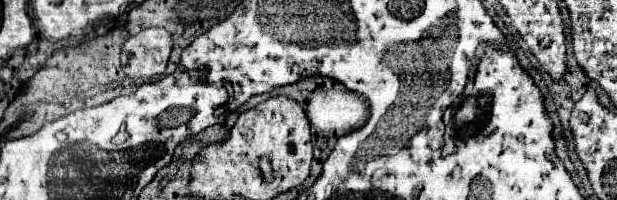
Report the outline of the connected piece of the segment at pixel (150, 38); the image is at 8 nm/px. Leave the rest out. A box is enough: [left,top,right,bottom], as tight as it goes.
[122,27,172,79]

